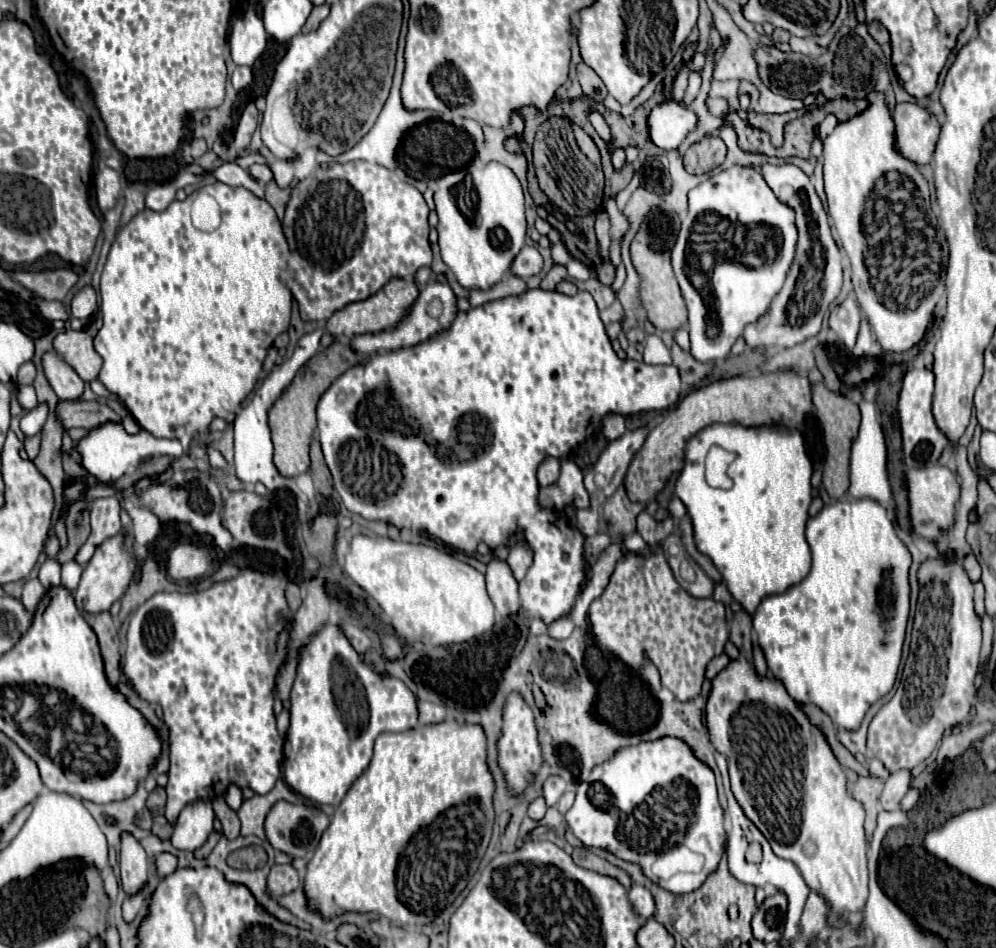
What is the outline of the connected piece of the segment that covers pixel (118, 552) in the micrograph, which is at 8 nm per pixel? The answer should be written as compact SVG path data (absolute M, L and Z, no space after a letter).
M120 531L120 533L116 533L114 537L104 539L104 541L96 547L92 559L86 563L86 569L84 569L84 573L82 573L80 585L78 585L76 595L74 595L76 605L78 605L80 609L88 611L88 613L108 611L110 605L126 593L126 589L128 589L128 585L130 585L130 581L132 581L134 569L136 569L134 553L132 553L130 549L126 549L126 537L124 537L124 533Z

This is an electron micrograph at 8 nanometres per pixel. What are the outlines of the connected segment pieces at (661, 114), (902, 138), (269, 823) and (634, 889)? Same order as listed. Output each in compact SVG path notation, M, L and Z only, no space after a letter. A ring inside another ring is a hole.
M676 101L656 105L648 117L650 139L662 151L674 151L682 145L686 135L698 125L698 115L680 107Z
M898 103L892 117L896 125L896 149L914 163L930 163L940 133L936 117L916 103Z
M278 801L266 815L266 821L264 821L264 831L266 831L266 839L268 843L290 855L290 857L302 857L302 859L310 859L312 857L312 851L318 847L320 843L320 835L326 831L328 827L328 817L316 809L316 807L310 807L310 805L294 805L294 803L288 803L288 801Z
M632 885L632 887L628 889L628 897L630 897L636 913L638 913L642 919L648 919L648 917L654 915L654 911L656 911L654 897L652 897L652 893L650 893L646 887L642 887L642 885Z

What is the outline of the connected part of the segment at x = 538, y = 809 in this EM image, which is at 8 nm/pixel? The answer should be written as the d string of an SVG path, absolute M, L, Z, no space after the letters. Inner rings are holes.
M538 797L530 807L528 807L528 817L534 819L534 821L542 821L546 813L546 803L544 803L544 797Z

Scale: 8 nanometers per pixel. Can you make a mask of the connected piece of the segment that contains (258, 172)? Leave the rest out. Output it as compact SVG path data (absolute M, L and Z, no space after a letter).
M254 163L252 167L248 167L248 173L252 175L252 179L256 179L256 181L260 181L260 183L264 183L264 185L272 181L272 171L270 171L266 165Z

